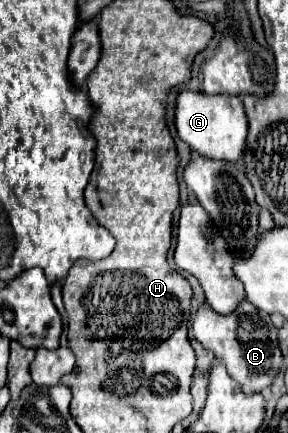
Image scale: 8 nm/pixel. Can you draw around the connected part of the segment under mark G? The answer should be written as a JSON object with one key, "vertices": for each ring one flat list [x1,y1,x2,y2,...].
{"vertices":[[181,90,175,100,175,128,179,138,205,158,227,162,237,162,243,158,247,116,237,96,209,96,203,92]]}

